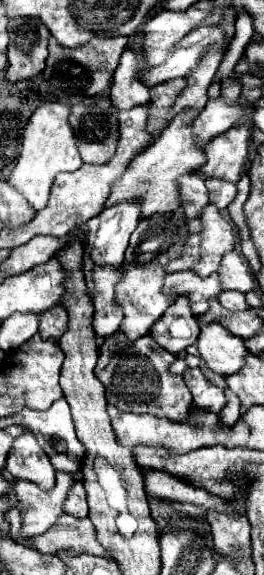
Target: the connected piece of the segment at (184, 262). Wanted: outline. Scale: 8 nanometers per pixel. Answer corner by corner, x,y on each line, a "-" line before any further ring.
191,234
185,244
185,252
181,252
181,256
177,256
177,260
171,260
167,272
189,270
199,260
199,240
201,240
199,234

